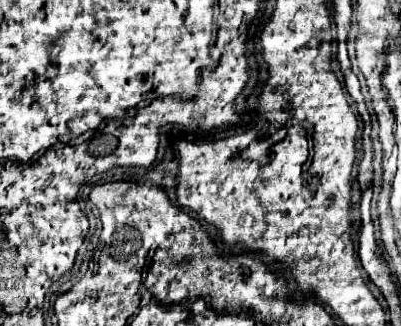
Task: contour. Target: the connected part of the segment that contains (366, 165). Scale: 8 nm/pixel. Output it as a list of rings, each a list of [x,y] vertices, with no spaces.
[[[354,84],[354,86],[348,86],[348,90],[352,92],[352,96],[354,96],[354,100],[356,100],[356,104],[358,104],[358,112],[360,112],[360,116],[362,116],[362,120],[364,120],[364,132],[362,132],[362,142],[364,142],[364,156],[362,156],[362,160],[360,160],[360,164],[358,164],[358,176],[356,176],[356,180],[358,180],[358,184],[360,184],[360,190],[362,190],[362,194],[370,188],[370,182],[372,182],[372,140],[370,140],[370,116],[368,116],[368,112],[366,112],[366,106],[364,106],[364,102],[362,102],[362,94],[360,94],[360,86],[358,84]]]

